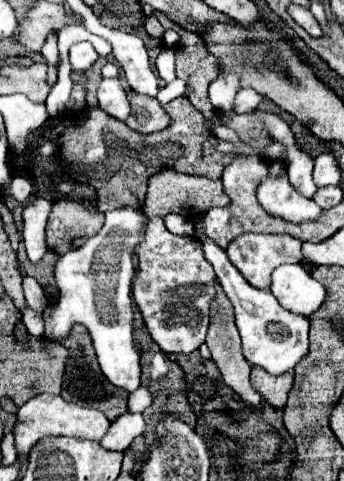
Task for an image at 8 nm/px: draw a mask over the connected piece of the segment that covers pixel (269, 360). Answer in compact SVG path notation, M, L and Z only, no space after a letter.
M195 232L195 234L203 242L203 252L207 260L213 264L221 288L225 290L227 298L235 308L235 322L237 322L241 342L243 342L243 352L245 352L243 356L253 366L261 366L273 376L291 372L297 366L297 362L309 352L309 320L281 308L281 304L269 290L259 290L251 286L243 278L243 274L239 274L239 270L229 262L225 250L221 250L215 242L207 240L207 236L203 236L201 232Z

